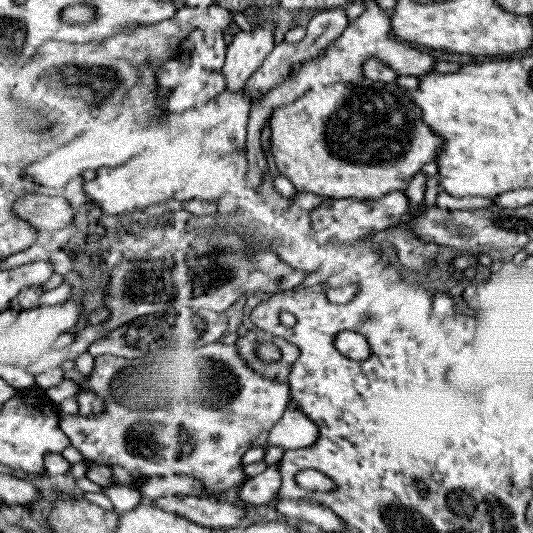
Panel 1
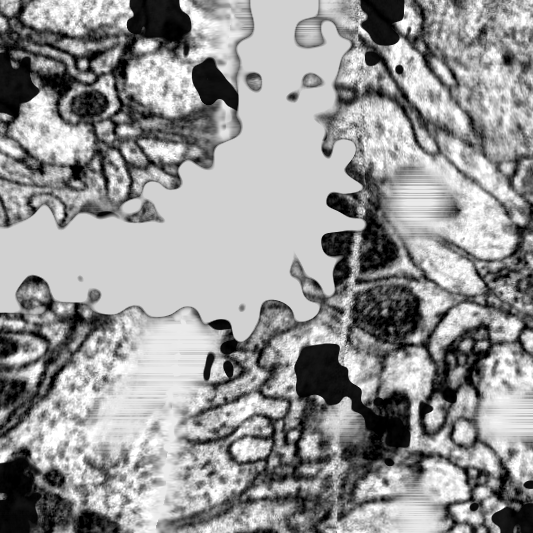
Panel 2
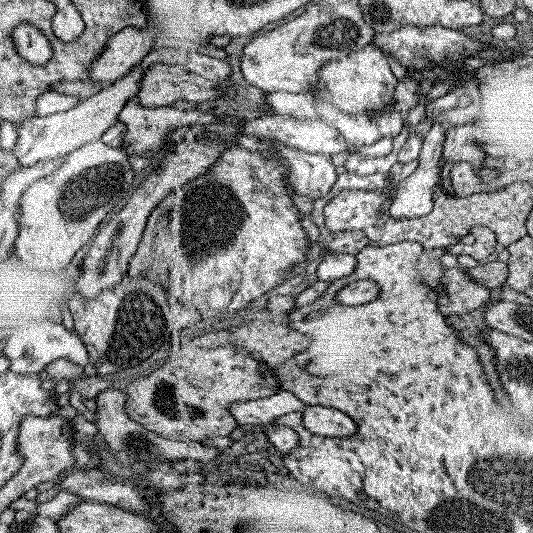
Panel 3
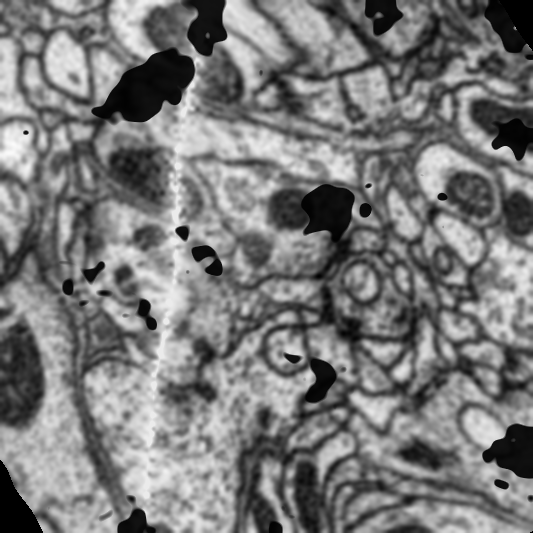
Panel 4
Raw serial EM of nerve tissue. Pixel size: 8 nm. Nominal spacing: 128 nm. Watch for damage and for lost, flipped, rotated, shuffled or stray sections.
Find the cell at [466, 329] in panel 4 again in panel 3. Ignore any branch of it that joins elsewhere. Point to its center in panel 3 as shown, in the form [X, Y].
[411, 149]

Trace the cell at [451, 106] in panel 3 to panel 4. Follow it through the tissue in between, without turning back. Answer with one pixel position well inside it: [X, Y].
[522, 364]

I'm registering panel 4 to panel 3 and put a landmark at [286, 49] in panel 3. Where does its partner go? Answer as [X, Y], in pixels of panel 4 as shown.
[448, 169]

